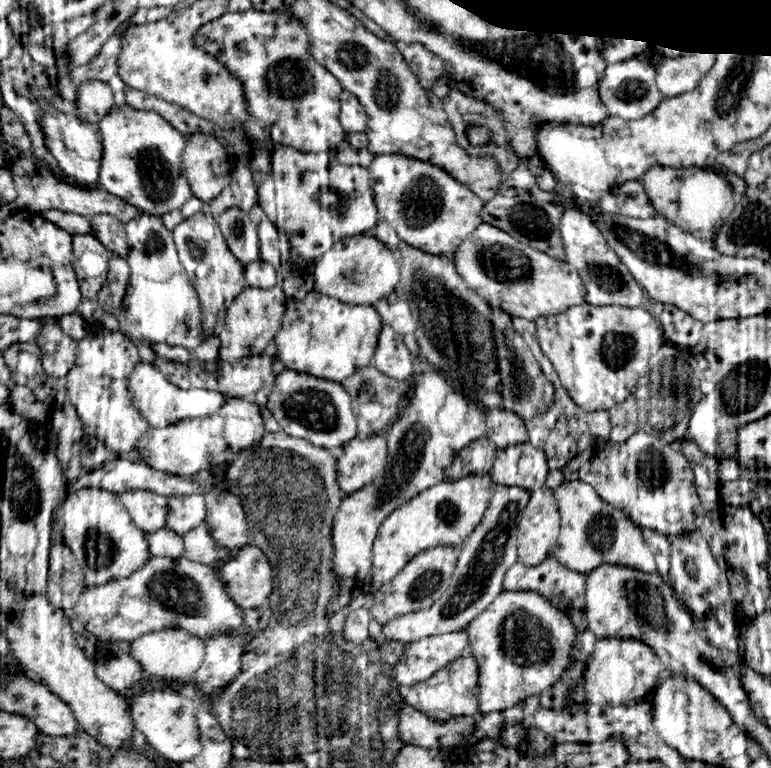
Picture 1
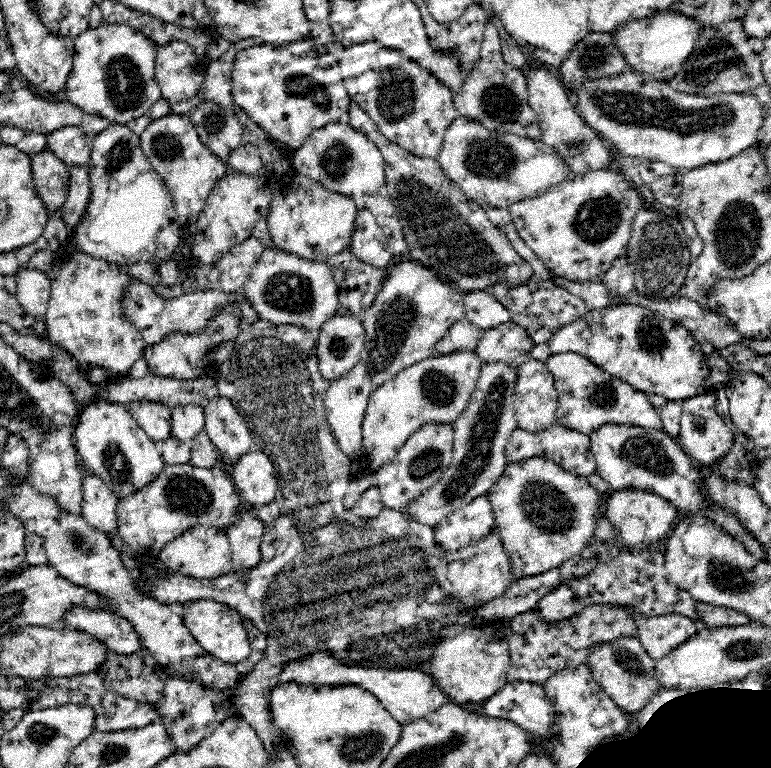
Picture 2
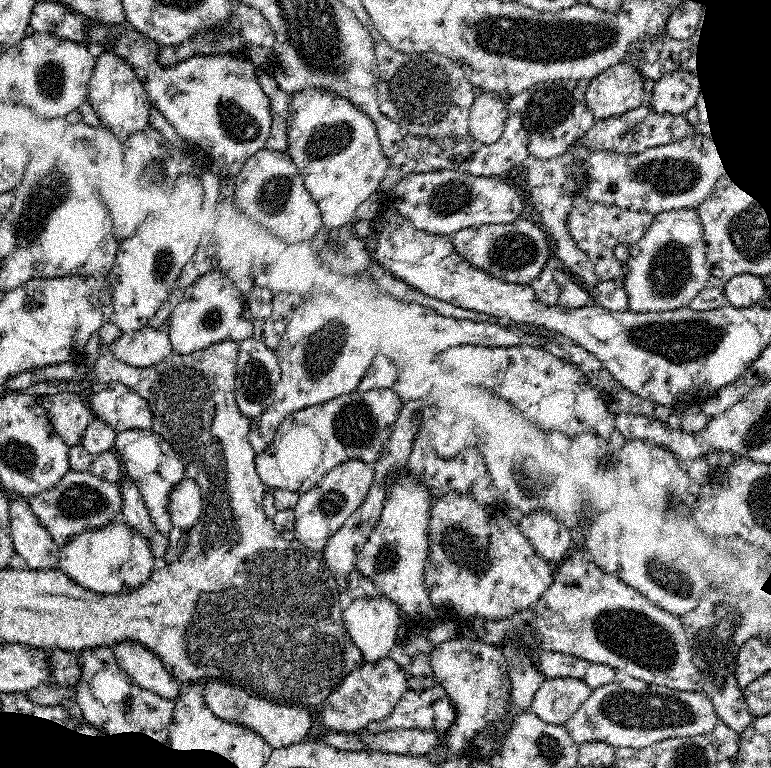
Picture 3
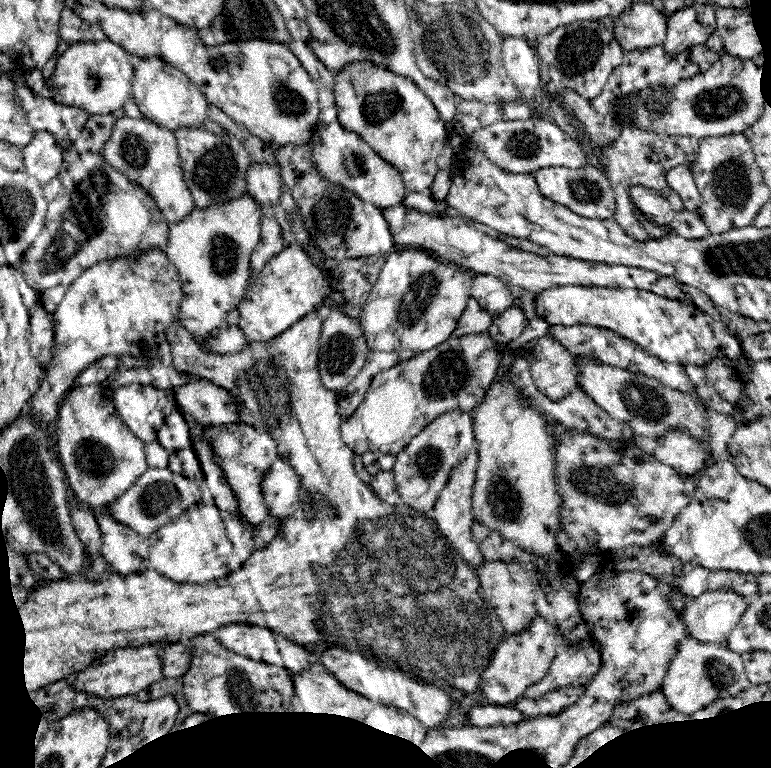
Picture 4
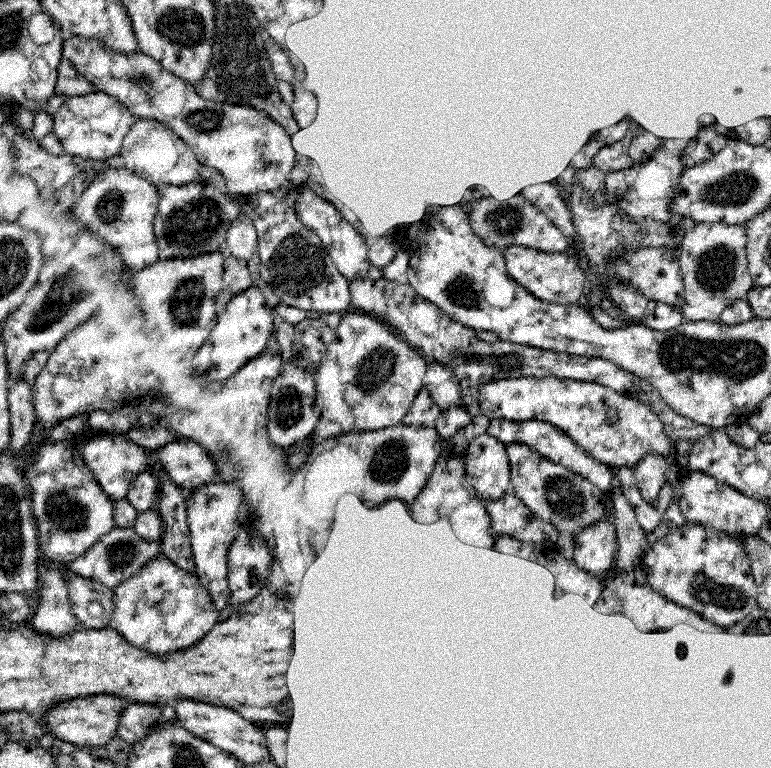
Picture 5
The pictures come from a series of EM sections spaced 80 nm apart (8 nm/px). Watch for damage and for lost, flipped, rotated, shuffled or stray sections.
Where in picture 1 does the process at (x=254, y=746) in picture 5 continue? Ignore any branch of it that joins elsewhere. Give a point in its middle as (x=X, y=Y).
(x=166, y=718)

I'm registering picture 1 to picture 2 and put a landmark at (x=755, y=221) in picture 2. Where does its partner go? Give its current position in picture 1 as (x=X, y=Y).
(x=767, y=371)

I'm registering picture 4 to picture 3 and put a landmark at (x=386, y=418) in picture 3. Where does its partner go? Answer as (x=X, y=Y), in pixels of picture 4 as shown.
(x=484, y=360)

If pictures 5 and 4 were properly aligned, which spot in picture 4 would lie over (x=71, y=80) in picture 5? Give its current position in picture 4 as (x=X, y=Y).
(x=68, y=31)

